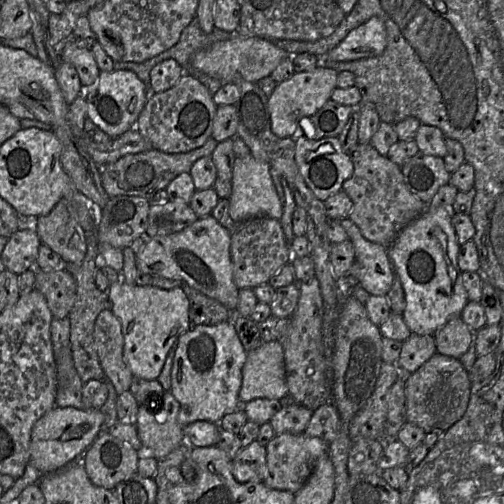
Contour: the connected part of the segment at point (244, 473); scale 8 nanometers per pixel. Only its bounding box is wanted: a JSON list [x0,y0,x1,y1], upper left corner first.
[232,440,266,483]

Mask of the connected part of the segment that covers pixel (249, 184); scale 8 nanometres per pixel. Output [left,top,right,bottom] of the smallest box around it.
[229,155,283,223]

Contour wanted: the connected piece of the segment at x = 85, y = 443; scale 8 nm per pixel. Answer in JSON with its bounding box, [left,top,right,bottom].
[28,407,104,474]

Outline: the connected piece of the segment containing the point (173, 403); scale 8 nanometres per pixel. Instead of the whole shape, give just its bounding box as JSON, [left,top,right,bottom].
[135,391,186,460]

